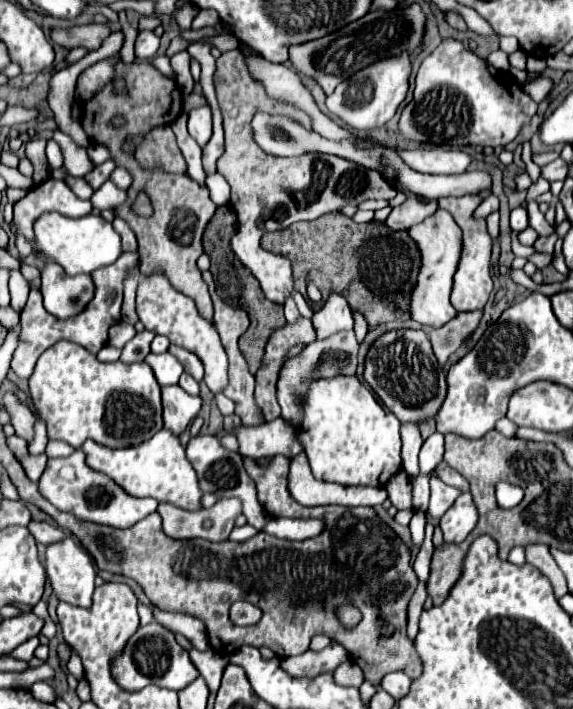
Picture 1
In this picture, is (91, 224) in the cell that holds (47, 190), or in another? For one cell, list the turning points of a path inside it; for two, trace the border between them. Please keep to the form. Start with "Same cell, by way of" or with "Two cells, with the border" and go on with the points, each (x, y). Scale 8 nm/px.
Two cells, with the border (52, 261), (51, 257), (39, 252), (38, 244), (35, 244), (34, 223), (44, 213), (58, 212), (71, 218), (80, 218), (92, 214)

